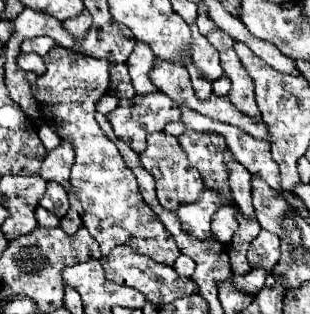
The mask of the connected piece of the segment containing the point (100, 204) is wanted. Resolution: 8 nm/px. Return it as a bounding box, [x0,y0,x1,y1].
[31,46,181,266]

